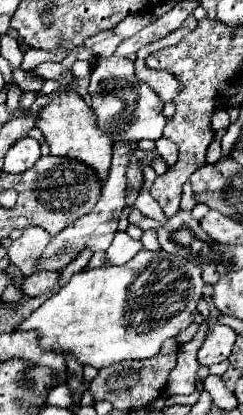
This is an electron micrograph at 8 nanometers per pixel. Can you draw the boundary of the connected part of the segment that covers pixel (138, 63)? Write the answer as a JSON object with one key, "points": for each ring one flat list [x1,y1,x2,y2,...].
{"points":[[153,43,145,45,137,51,137,59,135,59,135,75,141,75,141,81,147,83,153,91,157,91,157,95,163,99,163,103,173,101,173,97,177,95,177,81,171,73,165,71,153,71,145,65,147,55,153,53]]}

